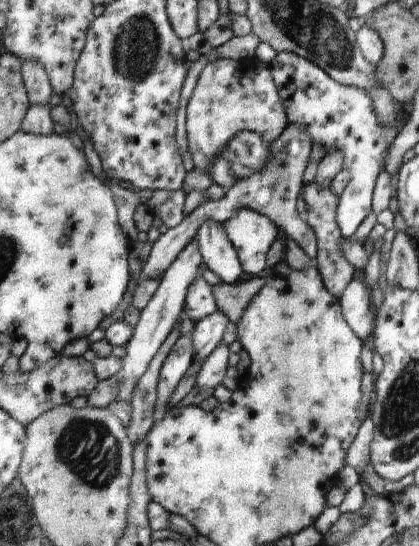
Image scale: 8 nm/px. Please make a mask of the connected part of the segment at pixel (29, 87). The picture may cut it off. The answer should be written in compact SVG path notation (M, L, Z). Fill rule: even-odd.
M21 58L20 61L21 76L29 96L30 105L48 104L53 90L45 68L41 64L33 62L31 58L27 58L27 60Z

